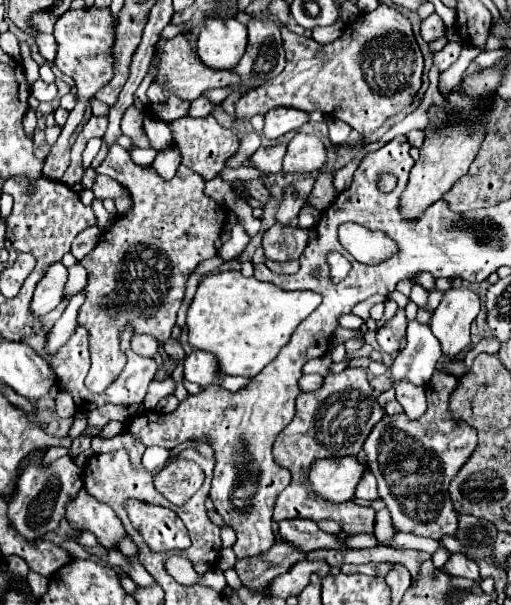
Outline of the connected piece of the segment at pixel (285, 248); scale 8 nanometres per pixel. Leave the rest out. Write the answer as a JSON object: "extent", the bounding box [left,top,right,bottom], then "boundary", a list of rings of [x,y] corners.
{"extent":[263,225,309,261],"boundary":[[[273,225],[263,235],[265,257],[273,261],[293,261],[299,259],[309,241],[309,229],[289,227],[289,225]]]}

